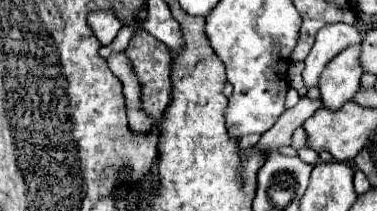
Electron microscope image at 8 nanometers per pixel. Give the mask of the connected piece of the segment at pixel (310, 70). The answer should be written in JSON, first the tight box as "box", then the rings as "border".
{"box":[303,24,361,88],"border":[[[335,24],[335,26],[325,26],[319,30],[315,38],[315,46],[311,48],[311,54],[305,58],[305,70],[303,70],[303,80],[307,88],[315,86],[319,82],[319,74],[323,72],[325,64],[339,54],[343,48],[351,44],[361,42],[361,32],[355,26],[349,24]]]}

